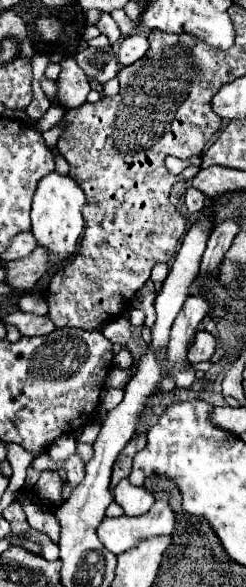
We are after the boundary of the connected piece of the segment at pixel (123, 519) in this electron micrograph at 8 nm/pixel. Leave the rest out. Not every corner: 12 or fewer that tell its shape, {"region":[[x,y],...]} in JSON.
{"region":[[157,500],[143,516],[103,518],[97,536],[113,554],[171,535],[173,510]]}

